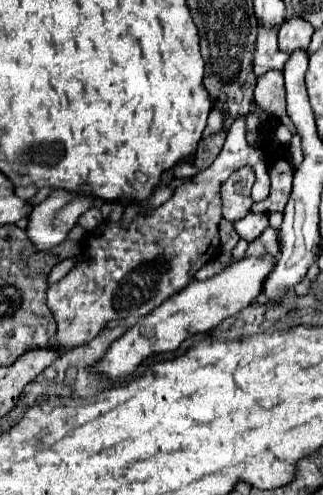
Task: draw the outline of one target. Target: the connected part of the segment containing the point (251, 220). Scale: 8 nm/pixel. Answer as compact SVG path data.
M249 213L247 217L243 217L241 221L233 221L235 231L237 231L243 239L247 239L247 241L259 237L261 231L263 231L267 225L269 225L267 215L253 215L253 213Z

